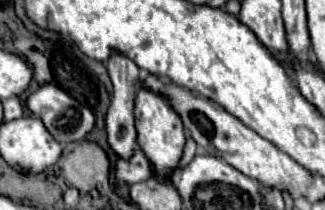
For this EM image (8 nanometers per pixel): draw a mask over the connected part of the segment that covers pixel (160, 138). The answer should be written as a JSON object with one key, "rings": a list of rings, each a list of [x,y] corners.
{"rings":[[[140,88],[136,92],[134,116],[136,116],[138,144],[144,150],[144,154],[148,156],[148,160],[152,162],[152,166],[156,166],[156,178],[162,178],[162,172],[176,170],[184,144],[186,144],[186,136],[184,136],[184,126],[182,126],[180,114],[172,108],[170,100],[160,92],[152,92],[150,88]]]}

